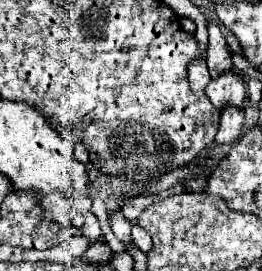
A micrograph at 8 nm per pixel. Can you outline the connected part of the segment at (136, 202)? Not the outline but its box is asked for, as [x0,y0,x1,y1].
[121,197,151,221]

